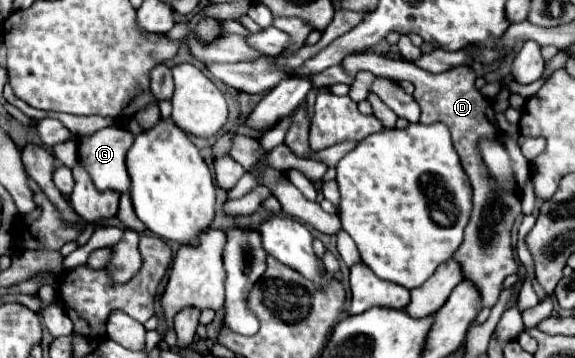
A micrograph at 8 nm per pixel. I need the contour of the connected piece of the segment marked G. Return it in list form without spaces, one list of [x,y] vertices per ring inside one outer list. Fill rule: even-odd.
[[[117,126],[103,128],[103,130],[95,132],[93,136],[79,138],[79,148],[77,148],[79,162],[85,166],[87,174],[91,176],[91,180],[93,180],[93,184],[99,192],[113,190],[119,196],[129,192],[131,180],[129,180],[129,172],[125,168],[125,156],[127,156],[133,142],[135,142],[135,136],[129,130],[123,130],[123,128],[117,128]]]

